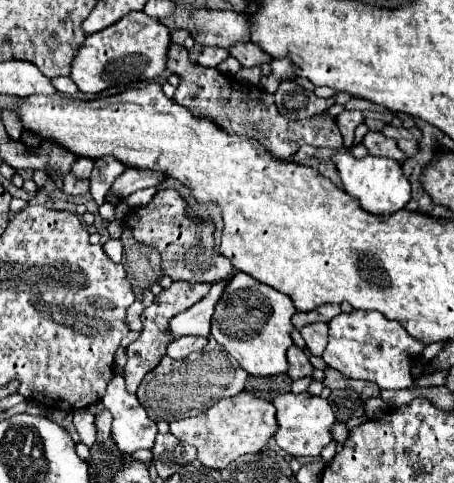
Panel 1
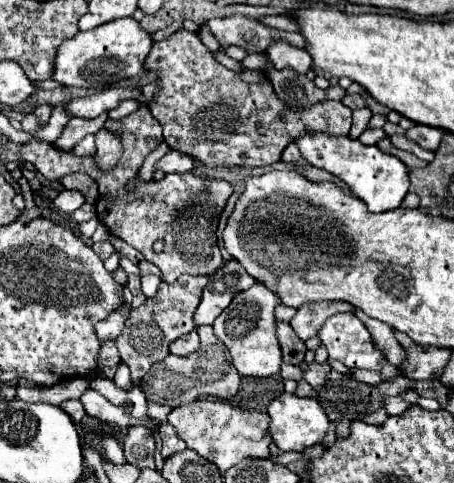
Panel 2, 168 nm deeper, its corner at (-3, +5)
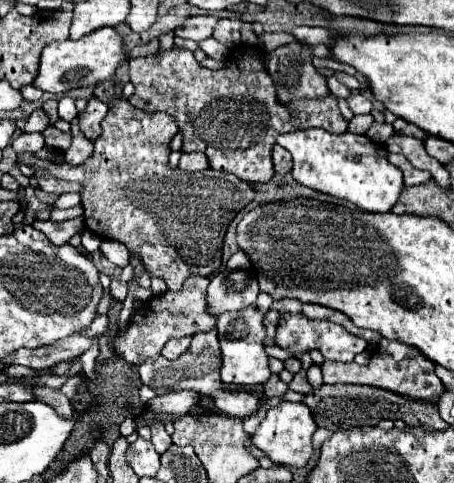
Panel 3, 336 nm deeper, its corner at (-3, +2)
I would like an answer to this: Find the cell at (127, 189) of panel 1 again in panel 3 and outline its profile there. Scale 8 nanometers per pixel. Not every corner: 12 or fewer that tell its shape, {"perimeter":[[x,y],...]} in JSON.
{"perimeter":[[182,153],[182,171],[200,171],[208,167],[202,153]]}

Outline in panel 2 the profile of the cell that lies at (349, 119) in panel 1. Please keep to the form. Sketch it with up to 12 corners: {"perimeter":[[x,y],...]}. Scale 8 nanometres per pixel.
{"perimeter":[[368,108],[354,110],[350,138],[358,138],[372,118]]}

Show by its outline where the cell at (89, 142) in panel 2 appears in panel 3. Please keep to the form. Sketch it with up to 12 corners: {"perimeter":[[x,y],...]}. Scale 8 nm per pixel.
{"perimeter":[[72,121],[72,143],[64,161],[82,165],[94,151],[94,143]]}

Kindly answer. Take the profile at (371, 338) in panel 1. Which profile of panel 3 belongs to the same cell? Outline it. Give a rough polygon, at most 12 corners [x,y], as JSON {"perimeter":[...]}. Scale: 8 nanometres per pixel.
{"perimeter":[[282,315],[276,343],[350,363],[364,339],[342,325]]}

